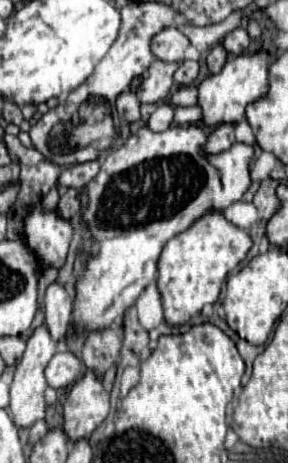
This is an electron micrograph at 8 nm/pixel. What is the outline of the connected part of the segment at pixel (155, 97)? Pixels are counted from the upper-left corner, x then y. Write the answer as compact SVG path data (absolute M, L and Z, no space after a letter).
M154 60L148 70L148 78L142 80L136 96L140 102L158 102L164 100L172 90L172 76L178 64L168 64L162 60Z

